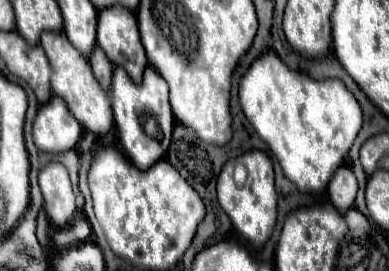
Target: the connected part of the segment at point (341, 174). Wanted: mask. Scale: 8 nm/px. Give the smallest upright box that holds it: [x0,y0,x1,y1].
[329,165,357,213]

